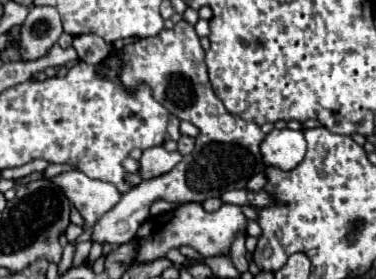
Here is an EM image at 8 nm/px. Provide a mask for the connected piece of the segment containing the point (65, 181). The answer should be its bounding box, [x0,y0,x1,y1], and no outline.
[53,170,123,226]

